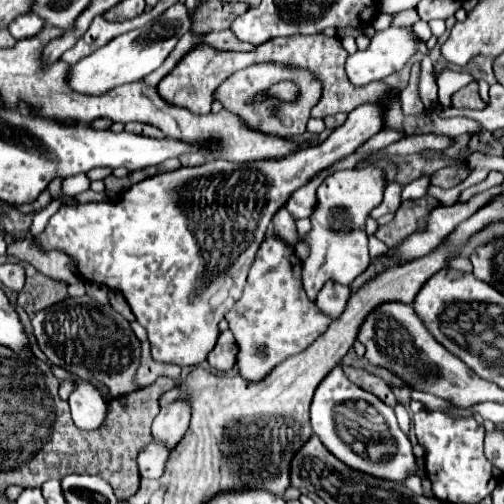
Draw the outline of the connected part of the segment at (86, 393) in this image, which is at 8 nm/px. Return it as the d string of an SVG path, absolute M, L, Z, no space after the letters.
M53 366L53 374L61 380L65 378L75 378L79 382L77 390L69 396L69 406L71 406L71 416L73 422L81 428L81 430L95 430L103 424L105 414L107 414L107 402L101 396L101 392L85 380L79 380L77 376L71 376L69 372Z

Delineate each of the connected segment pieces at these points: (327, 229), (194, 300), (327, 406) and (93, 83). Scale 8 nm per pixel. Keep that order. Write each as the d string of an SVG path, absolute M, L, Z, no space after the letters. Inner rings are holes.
M369 166L365 170L339 170L323 180L323 184L317 188L317 204L313 208L313 214L309 216L311 230L307 236L303 236L303 242L309 246L309 256L303 260L303 286L309 296L309 300L315 300L317 292L323 288L325 282L341 282L351 284L369 264L369 248L367 248L367 234L365 234L365 222L369 218L369 212L383 202L383 192L387 186L387 174L381 168Z
M377 104L355 108L343 126L335 128L323 142L301 148L277 162L225 162L215 160L197 168L181 168L157 174L125 190L115 202L91 202L81 206L61 206L47 228L35 236L43 250L63 250L77 260L77 272L85 280L105 284L121 292L137 322L147 330L151 356L157 362L195 366L207 360L219 338L219 322L233 308L245 286L247 272L273 214L285 206L289 196L305 186L319 170L353 154L365 140L383 128L383 110Z
M341 364L335 366L331 374L325 376L325 382L321 382L321 386L317 386L315 390L311 402L311 426L313 432L321 438L323 446L353 470L363 470L363 474L373 474L375 478L385 478L389 482L401 482L401 484L411 474L419 476L419 464L411 452L411 442L397 426L395 412L389 406L385 406L379 398L347 380L345 374L341 372ZM351 402L361 402L361 406L351 406ZM343 426L375 426L375 428L371 438L361 436L357 444L349 446L347 442L343 442Z
M183 4L171 6L167 12L163 12L153 22L145 24L143 28L131 30L127 34L121 34L113 38L109 44L93 52L91 56L79 60L69 70L69 86L81 94L105 94L105 90L113 90L113 86L121 86L125 82L137 82L143 76L157 70L167 54L175 48L177 40L189 32L191 16L189 10Z

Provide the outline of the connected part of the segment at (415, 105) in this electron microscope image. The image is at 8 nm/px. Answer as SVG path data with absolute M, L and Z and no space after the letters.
M413 64L411 82L405 90L401 90L401 104L403 104L403 112L407 116L415 116L415 114L423 112L423 102L417 92L417 78L419 78L419 64Z

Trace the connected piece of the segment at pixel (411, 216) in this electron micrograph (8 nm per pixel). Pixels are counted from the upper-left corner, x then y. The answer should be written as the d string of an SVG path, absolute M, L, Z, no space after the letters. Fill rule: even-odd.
M423 196L419 200L403 200L395 218L391 222L383 224L375 232L375 236L381 242L385 242L389 248L393 248L393 246L397 246L397 242L401 242L403 238L413 234L417 230L417 222L421 218L425 218L437 206L439 206L439 202L433 196Z

